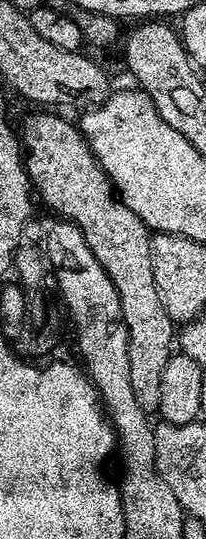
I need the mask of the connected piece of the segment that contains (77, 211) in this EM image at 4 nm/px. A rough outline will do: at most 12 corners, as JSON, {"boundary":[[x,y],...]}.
{"boundary":[[19,124],[25,175],[81,230],[119,290],[131,387],[159,406],[175,321],[155,290],[151,229],[80,127]]}

